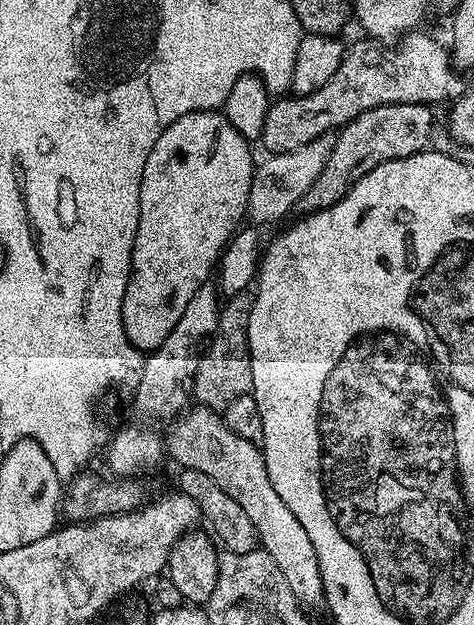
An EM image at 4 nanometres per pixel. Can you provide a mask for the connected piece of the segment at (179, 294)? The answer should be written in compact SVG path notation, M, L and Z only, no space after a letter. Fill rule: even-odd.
M218 110L184 114L184 118L176 118L176 122L169 124L160 138L156 138L156 146L152 146L152 154L148 154L148 162L144 162L140 182L140 222L130 255L130 277L122 303L126 337L139 352L153 352L162 345L162 337L172 334L172 326L180 322L180 312L192 302L192 294L211 279L226 243L247 219L245 200L256 167L249 142Z

